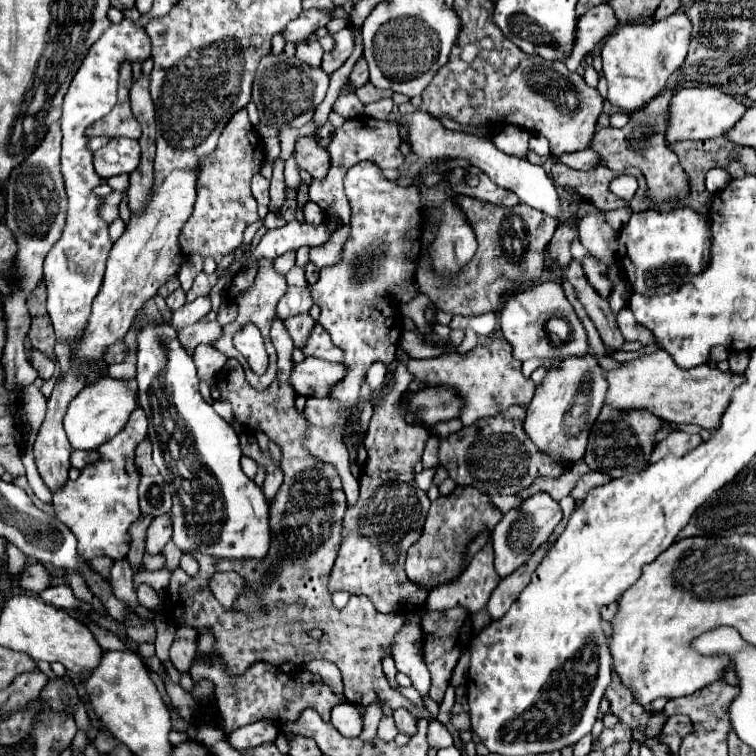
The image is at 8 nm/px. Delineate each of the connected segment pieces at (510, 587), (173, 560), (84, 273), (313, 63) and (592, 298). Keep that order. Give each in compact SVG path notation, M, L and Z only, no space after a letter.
M552 543L540 545L540 549L530 557L530 561L526 565L518 567L510 577L506 577L504 581L500 581L500 585L492 591L490 601L486 605L486 609L488 609L488 613L490 613L492 619L500 619L510 609L510 605L514 603L514 599L518 597L518 593L530 583L534 567L542 561L542 557L548 553L550 547L552 547Z
M168 543L162 553L166 555L166 567L168 567L168 569L176 569L176 567L178 567L178 559L180 559L178 547L176 547L174 543Z
M122 19L120 23L112 23L110 29L106 29L106 33L90 47L86 59L82 61L80 69L76 71L66 95L64 95L64 113L62 113L62 175L64 175L64 183L66 183L66 197L68 197L68 215L66 215L66 223L62 229L60 239L56 241L56 245L50 249L50 253L46 255L44 261L44 281L48 285L48 313L52 319L52 325L56 329L56 339L68 339L72 343L72 347L76 345L76 341L82 337L82 329L86 325L86 319L90 315L90 305L102 285L102 273L106 269L106 257L114 245L114 241L110 239L108 233L108 223L102 221L100 217L100 207L102 207L102 197L98 197L94 193L94 187L98 187L102 183L102 177L98 177L96 169L94 169L94 153L92 149L88 149L88 141L90 137L86 135L88 125L92 125L94 121L98 121L100 117L104 117L106 113L112 111L112 107L116 105L116 91L118 91L118 73L124 61L128 63L144 63L150 57L150 37L148 33L138 27L134 21L130 19Z
M306 41L306 43L302 43L302 45L296 47L296 57L298 57L302 63L310 65L310 67L320 67L322 53L324 53L324 51L322 51L322 47L320 47L318 41Z
M570 261L568 267L566 267L566 271L564 271L564 277L574 287L578 301L584 305L588 317L596 325L596 329L598 329L604 345L608 349L620 349L622 343L624 343L624 337L622 337L622 333L618 333L618 325L616 325L616 319L614 319L614 315L610 311L610 305L608 305L608 301L604 301L590 287L588 279L584 277L582 265L578 261Z

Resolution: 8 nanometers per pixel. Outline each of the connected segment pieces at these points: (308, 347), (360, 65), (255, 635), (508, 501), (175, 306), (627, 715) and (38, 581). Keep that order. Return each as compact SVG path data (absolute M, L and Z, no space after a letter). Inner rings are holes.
M318 323L310 331L310 337L308 337L306 345L302 347L302 353L318 357L318 359L324 359L324 361L342 361L342 351L332 345L330 335Z
M360 59L356 65L354 65L354 69L352 69L352 73L350 73L350 83L352 83L352 87L362 87L364 83L368 83L368 65L366 65L366 61L364 59Z
M274 317L272 321L272 329L270 329L270 339L278 351L278 375L274 379L274 383L266 389L266 391L256 391L250 385L226 385L224 395L226 401L232 405L234 409L234 417L236 421L246 427L248 431L262 431L270 441L278 443L282 449L282 471L284 471L284 483L278 491L278 495L274 497L274 501L270 503L270 527L272 527L272 547L270 553L264 561L230 561L230 559L216 559L216 557L206 557L202 553L194 555L198 565L200 565L200 573L196 577L190 577L186 573L178 573L184 577L176 577L176 585L170 585L170 593L168 593L168 615L174 621L186 623L196 627L198 631L210 627L216 635L216 651L222 655L224 663L228 665L230 675L242 675L246 671L248 665L256 663L256 661L266 661L274 667L280 667L284 663L292 663L292 665L306 665L312 659L324 659L324 661L332 661L334 665L338 665L342 679L344 679L344 693L348 701L360 701L360 705L368 707L368 705L378 705L378 707L404 707L408 709L414 717L426 717L432 719L430 711L422 711L416 705L412 705L402 693L394 691L382 671L382 659L392 652L392 643L398 631L404 629L406 619L398 613L378 613L374 609L374 605L370 600L363 595L352 595L347 605L342 609L334 609L332 601L330 601L330 591L326 587L330 569L336 561L338 549L340 549L340 531L342 531L342 517L346 511L346 495L342 491L342 483L340 477L336 473L336 469L332 465L324 465L318 463L304 447L302 447L302 437L304 437L304 429L308 425L308 421L296 413L294 409L294 399L296 393L288 383L288 375L292 369L292 349L294 349L294 341L290 341L290 333L286 333L286 325L280 317ZM218 569L222 571L236 571L238 575L242 575L248 583L246 593L240 597L240 601L236 601L232 611L222 609L222 605L216 601L216 597L210 593L208 589L208 579L212 577L212 573L216 573ZM310 629L322 629L324 635L322 639L312 639L308 635ZM322 643L328 643L328 651L322 651Z
M492 495L490 499L492 499L492 503L496 505L496 509L500 509L502 513L506 513L506 511L510 511L510 509L514 509L516 505L522 503L522 499L518 499L516 495L506 495L506 497L502 497L502 495Z
M178 289L178 291L174 291L174 293L170 293L170 295L166 297L166 305L168 305L172 311L178 311L184 303L186 303L186 291L184 291L184 289Z
M616 675L612 677L604 696L609 700L610 709L620 722L630 725L632 729L640 729L640 733L646 733L646 725L652 715L634 701L631 691L621 684Z
M32 563L24 569L24 573L20 575L20 587L26 589L28 593L40 595L44 589L48 589L52 585L52 575L50 571L42 565L42 563Z

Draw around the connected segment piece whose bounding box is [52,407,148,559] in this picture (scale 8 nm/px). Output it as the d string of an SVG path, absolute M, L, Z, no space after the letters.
M142 407L134 409L126 427L116 437L106 441L106 445L98 447L100 459L94 461L94 465L86 465L76 481L66 481L64 489L52 493L56 517L76 535L78 553L84 559L94 559L102 555L110 559L124 559L128 553L126 533L128 527L140 517L140 473L134 463L134 451L138 443L146 437L146 425L148 423Z

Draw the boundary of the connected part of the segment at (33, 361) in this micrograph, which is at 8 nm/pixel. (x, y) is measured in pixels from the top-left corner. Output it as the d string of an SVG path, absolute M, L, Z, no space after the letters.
M36 347L30 349L30 365L38 371L38 377L42 377L44 381L48 381L54 375L54 371L56 371L54 361L46 353L36 349Z

